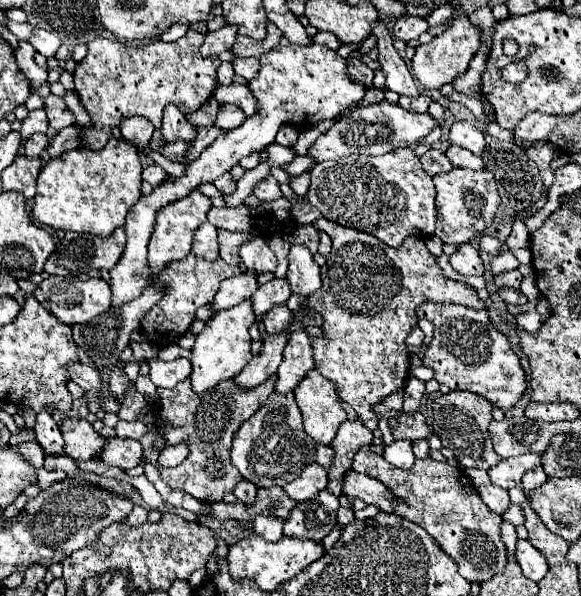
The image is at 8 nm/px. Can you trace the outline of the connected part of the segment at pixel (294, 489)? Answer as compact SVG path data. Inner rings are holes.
M312 463L302 471L302 475L298 479L294 479L290 485L284 485L284 491L294 501L302 503L312 497L318 497L318 493L322 489L326 489L326 485L328 485L328 471L322 465Z

